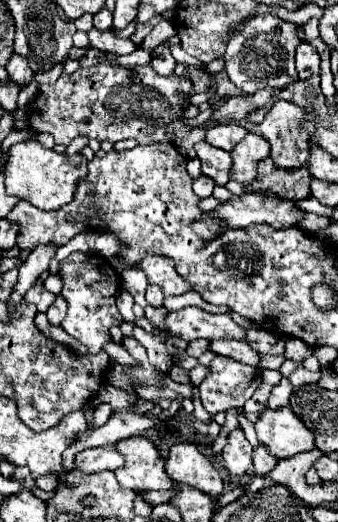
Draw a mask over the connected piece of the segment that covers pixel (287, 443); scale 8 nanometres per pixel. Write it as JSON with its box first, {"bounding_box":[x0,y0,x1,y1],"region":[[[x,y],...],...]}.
{"bounding_box":[255,406,315,458],"region":[[[265,406],[263,412],[259,414],[259,420],[255,422],[255,432],[257,432],[257,440],[275,458],[289,458],[289,456],[295,456],[299,452],[305,452],[305,450],[315,448],[313,434],[309,434],[309,430],[305,428],[305,424],[293,414],[293,410],[289,406],[283,406],[283,408],[277,408],[277,410]]]}

